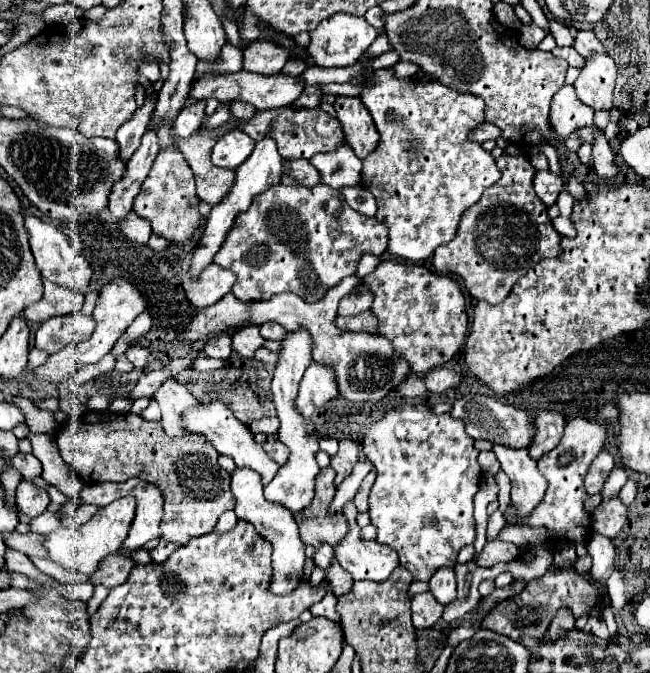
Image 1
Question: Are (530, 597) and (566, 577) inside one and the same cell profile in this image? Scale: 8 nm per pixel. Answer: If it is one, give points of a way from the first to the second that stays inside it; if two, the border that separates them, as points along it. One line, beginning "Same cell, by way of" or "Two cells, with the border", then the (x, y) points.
Same cell, by way of (550, 584)

